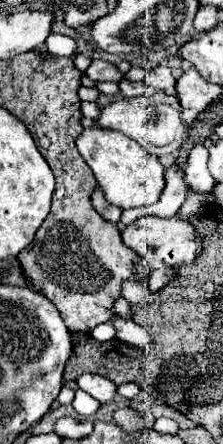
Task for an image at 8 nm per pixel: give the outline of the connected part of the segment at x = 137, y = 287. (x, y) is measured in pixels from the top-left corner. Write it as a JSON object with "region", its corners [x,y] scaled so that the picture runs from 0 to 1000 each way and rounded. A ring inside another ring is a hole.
{"region":[[[561,635],[552,653],[561,653],[552,671],[561,671],[578,685],[650,685],[650,680],[659,680],[668,658],[659,658],[659,649],[650,649],[632,635]]]}

